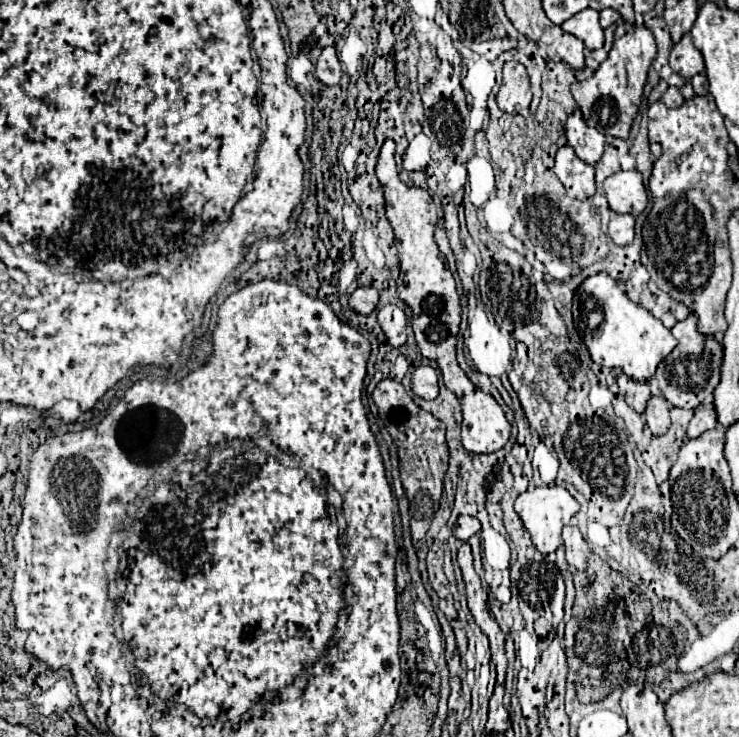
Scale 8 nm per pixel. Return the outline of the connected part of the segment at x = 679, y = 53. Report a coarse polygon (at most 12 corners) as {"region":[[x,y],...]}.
{"region":[[689,35],[671,49],[669,65],[691,79],[705,71]]}

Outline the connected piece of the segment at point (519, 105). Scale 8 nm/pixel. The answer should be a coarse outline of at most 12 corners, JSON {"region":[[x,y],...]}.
{"region":[[517,61],[503,65],[497,103],[519,113],[531,103],[527,69]]}

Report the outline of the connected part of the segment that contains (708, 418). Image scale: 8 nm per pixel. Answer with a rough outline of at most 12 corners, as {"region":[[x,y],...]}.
{"region":[[703,403],[695,409],[687,435],[699,437],[715,429],[715,405]]}

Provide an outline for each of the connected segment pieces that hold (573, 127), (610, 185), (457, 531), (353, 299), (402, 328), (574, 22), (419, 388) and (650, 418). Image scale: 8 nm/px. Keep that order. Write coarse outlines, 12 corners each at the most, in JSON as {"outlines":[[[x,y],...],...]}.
{"outlines":[[[579,109],[565,125],[567,143],[577,157],[595,165],[605,135],[587,127]],[[619,171],[603,183],[615,213],[647,207],[643,175]],[[463,515],[453,527],[453,535],[467,541],[481,531],[475,517]],[[359,287],[349,297],[357,313],[371,313],[379,293],[375,287]],[[383,305],[377,321],[391,347],[407,341],[407,317]],[[583,9],[561,29],[587,49],[603,47],[599,11]],[[417,365],[411,389],[423,399],[439,395],[437,371]],[[663,397],[647,401],[645,419],[653,435],[671,425],[671,407]]]}

